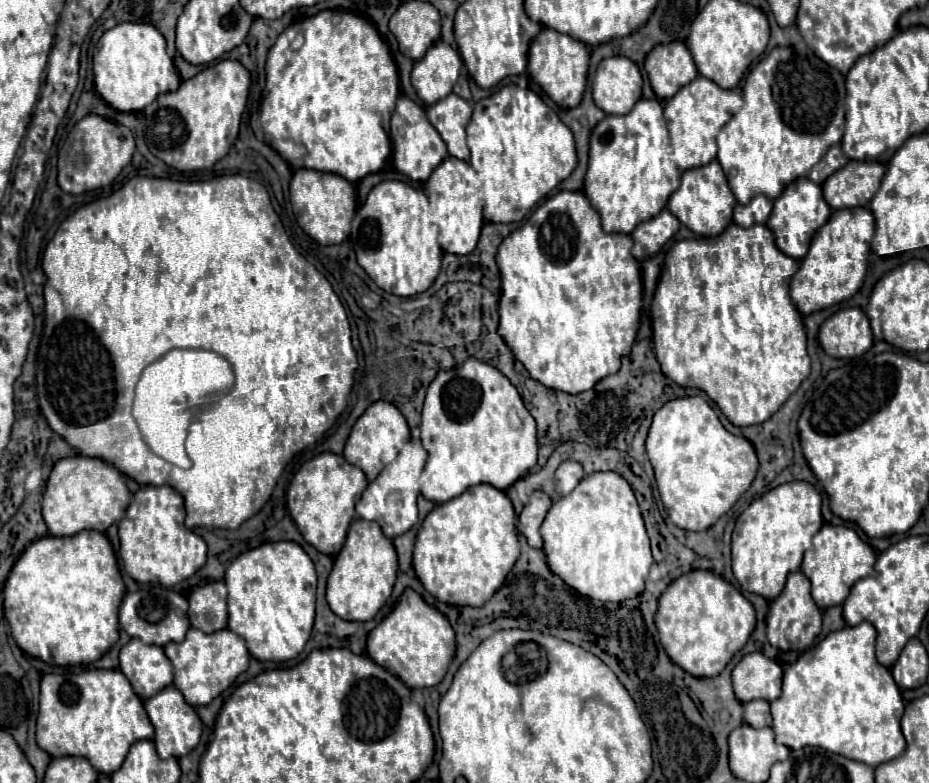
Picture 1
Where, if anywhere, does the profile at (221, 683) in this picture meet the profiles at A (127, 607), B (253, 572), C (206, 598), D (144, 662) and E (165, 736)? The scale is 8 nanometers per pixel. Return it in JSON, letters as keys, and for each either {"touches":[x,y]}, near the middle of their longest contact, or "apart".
{"A":{"touches":[178,641]},"B":{"touches":[242,639]},"C":{"touches":[206,632]},"D":{"touches":[170,663]},"E":{"touches":[183,696]}}

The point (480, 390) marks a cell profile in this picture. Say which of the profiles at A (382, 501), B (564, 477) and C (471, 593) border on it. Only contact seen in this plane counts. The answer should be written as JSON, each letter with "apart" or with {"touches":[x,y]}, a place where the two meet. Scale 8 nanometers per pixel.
{"A":{"touches":[422,466]},"B":"apart","C":{"touches":[468,488]}}

